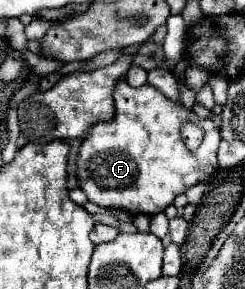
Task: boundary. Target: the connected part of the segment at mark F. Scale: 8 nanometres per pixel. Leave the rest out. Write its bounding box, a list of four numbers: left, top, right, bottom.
[77,79,221,215]

